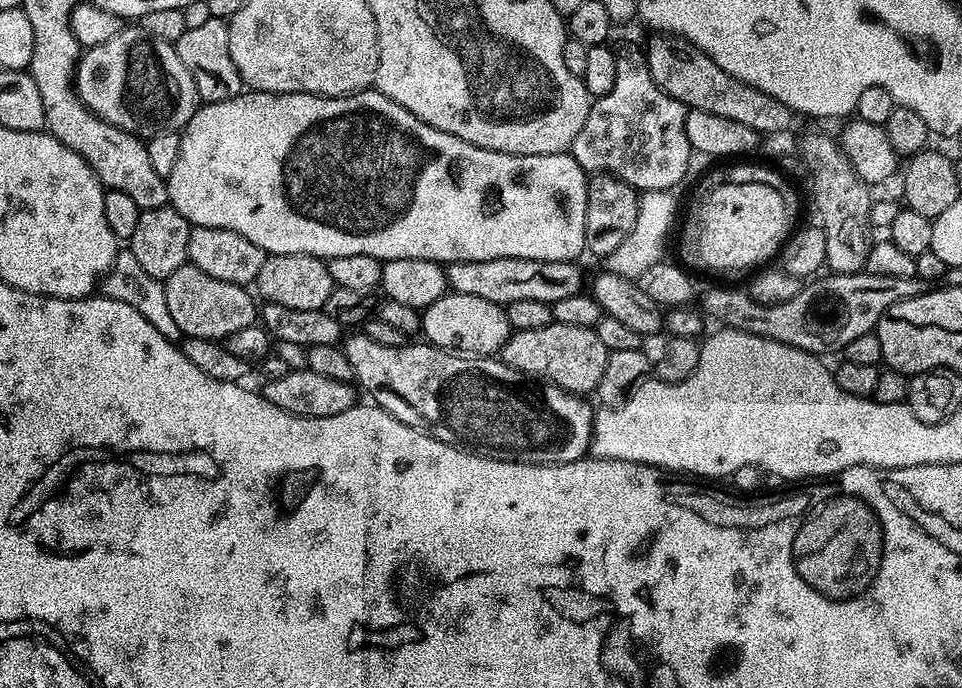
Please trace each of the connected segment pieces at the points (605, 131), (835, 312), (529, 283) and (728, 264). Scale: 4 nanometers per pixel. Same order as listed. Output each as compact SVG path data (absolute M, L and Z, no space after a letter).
M636 48L619 49L616 61L618 74L614 78L614 90L593 99L590 114L586 114L586 123L582 130L578 130L578 138L574 138L570 154L584 167L585 173L609 172L641 193L675 189L675 184L683 182L688 163L694 157L694 149L686 138L686 118L690 110L682 102L670 98L670 94L666 94L652 81L648 57L641 49L640 52Z
M866 271L827 275L805 283L790 302L781 304L759 304L741 289L739 292L736 288L712 288L704 296L703 311L709 317L712 315L714 319L729 324L729 329L765 336L774 342L828 358L831 352L843 353L854 338L862 338L862 334L873 331L890 306L906 298L921 296L926 290L925 281L919 278L899 280L872 276Z
M494 258L493 260L458 260L447 265L448 287L453 292L461 292L462 294L474 294L474 298L486 298L486 302L494 302L501 306L507 306L510 302L546 302L547 304L557 304L562 302L562 298L570 298L571 296L581 295L583 286L586 284L586 276L584 280L584 272L579 268L579 263L571 260L531 260L530 258Z
M718 184L707 190L693 206L680 236L679 259L689 269L748 268L760 259L773 259L784 247L790 227L786 197L778 190L757 184Z

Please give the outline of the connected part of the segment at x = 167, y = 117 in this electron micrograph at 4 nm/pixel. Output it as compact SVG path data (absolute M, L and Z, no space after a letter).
M124 26L114 38L87 49L76 65L74 87L82 103L101 120L141 138L156 136L160 132L180 132L198 107L194 78L190 70L186 70L182 58L178 58L175 43L158 38L139 26Z

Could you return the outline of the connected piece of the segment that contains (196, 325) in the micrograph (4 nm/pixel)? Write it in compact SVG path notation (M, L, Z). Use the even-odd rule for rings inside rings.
M189 263L182 265L178 270L174 270L174 274L170 274L168 280L163 281L163 285L170 315L174 317L174 323L185 337L223 342L235 331L246 330L246 326L257 323L258 304L256 308L252 301L253 293L247 287L218 282L218 278L202 274L198 266Z

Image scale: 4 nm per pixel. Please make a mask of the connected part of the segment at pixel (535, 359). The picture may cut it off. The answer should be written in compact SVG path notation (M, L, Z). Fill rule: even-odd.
M553 322L550 326L542 326L542 330L512 332L498 356L504 363L527 376L546 380L567 392L592 394L602 378L602 370L606 370L608 354L609 350L602 346L595 328Z

